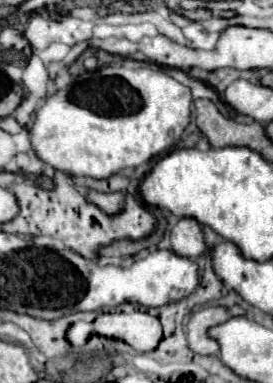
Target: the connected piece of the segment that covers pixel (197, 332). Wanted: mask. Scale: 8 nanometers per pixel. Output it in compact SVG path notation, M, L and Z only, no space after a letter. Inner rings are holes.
M239 305L229 307L199 307L191 313L187 321L187 345L197 355L209 355L219 352L217 341L211 339L208 330L211 325L219 325L229 317L245 315L245 309Z

